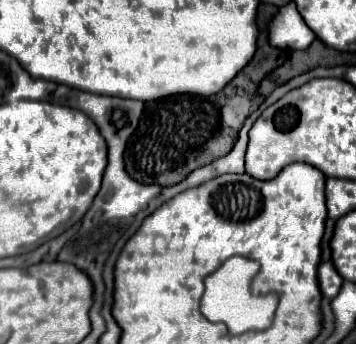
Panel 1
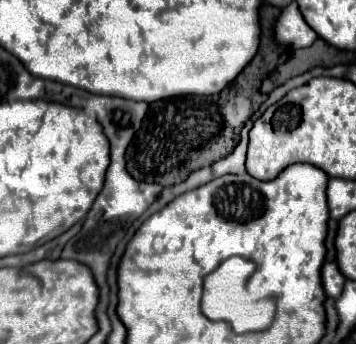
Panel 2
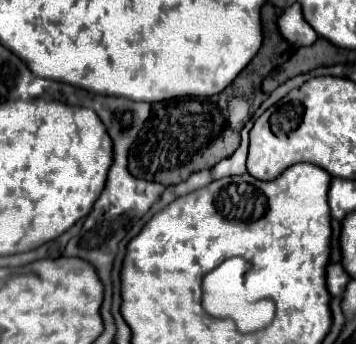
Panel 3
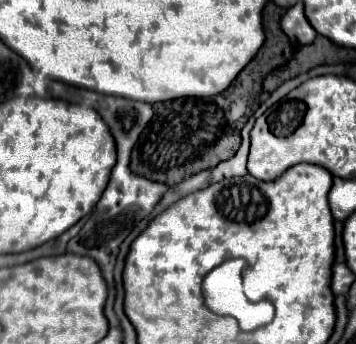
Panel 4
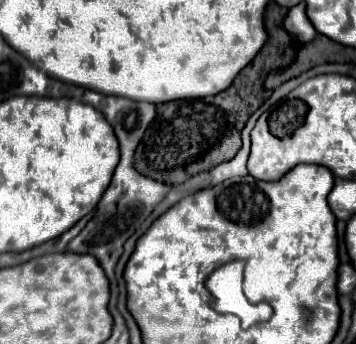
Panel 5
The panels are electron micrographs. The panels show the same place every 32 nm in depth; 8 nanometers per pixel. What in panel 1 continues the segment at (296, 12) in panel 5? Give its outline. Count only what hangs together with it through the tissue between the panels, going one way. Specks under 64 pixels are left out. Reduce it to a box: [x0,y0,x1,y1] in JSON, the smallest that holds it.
[270,2,316,50]

